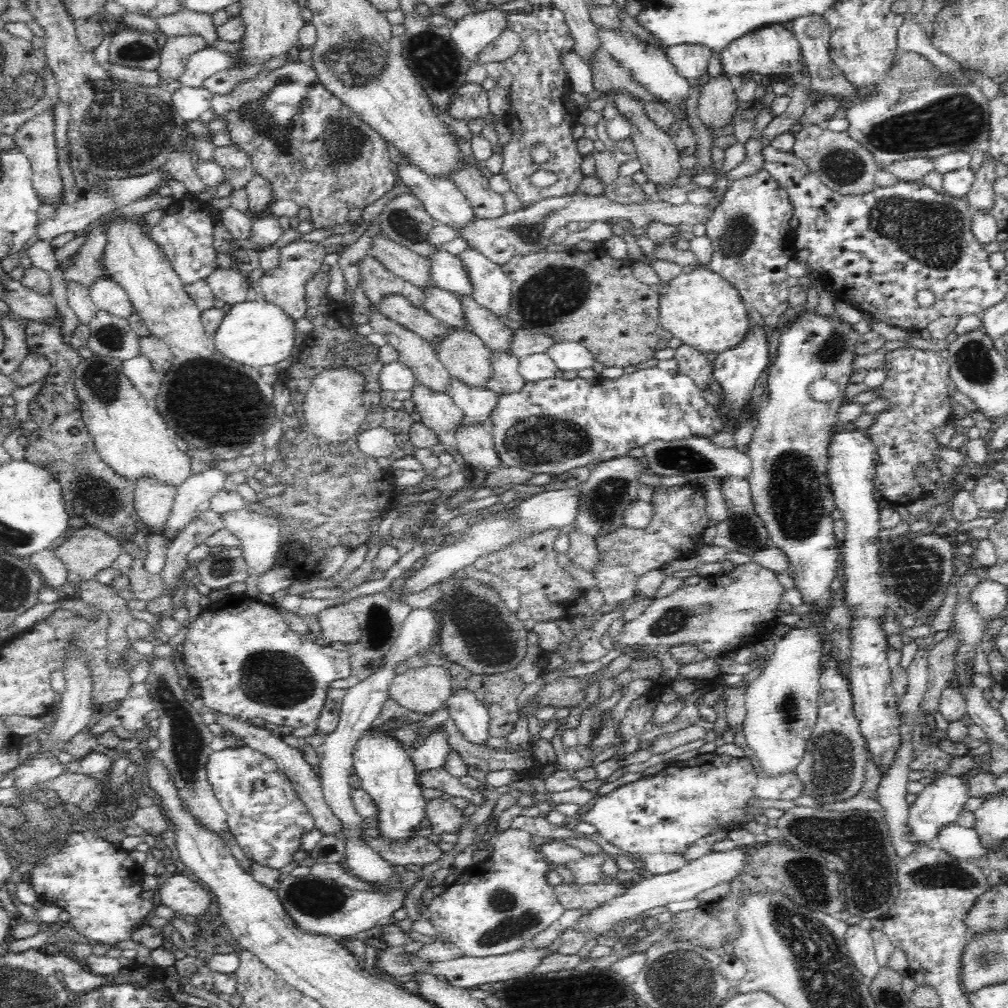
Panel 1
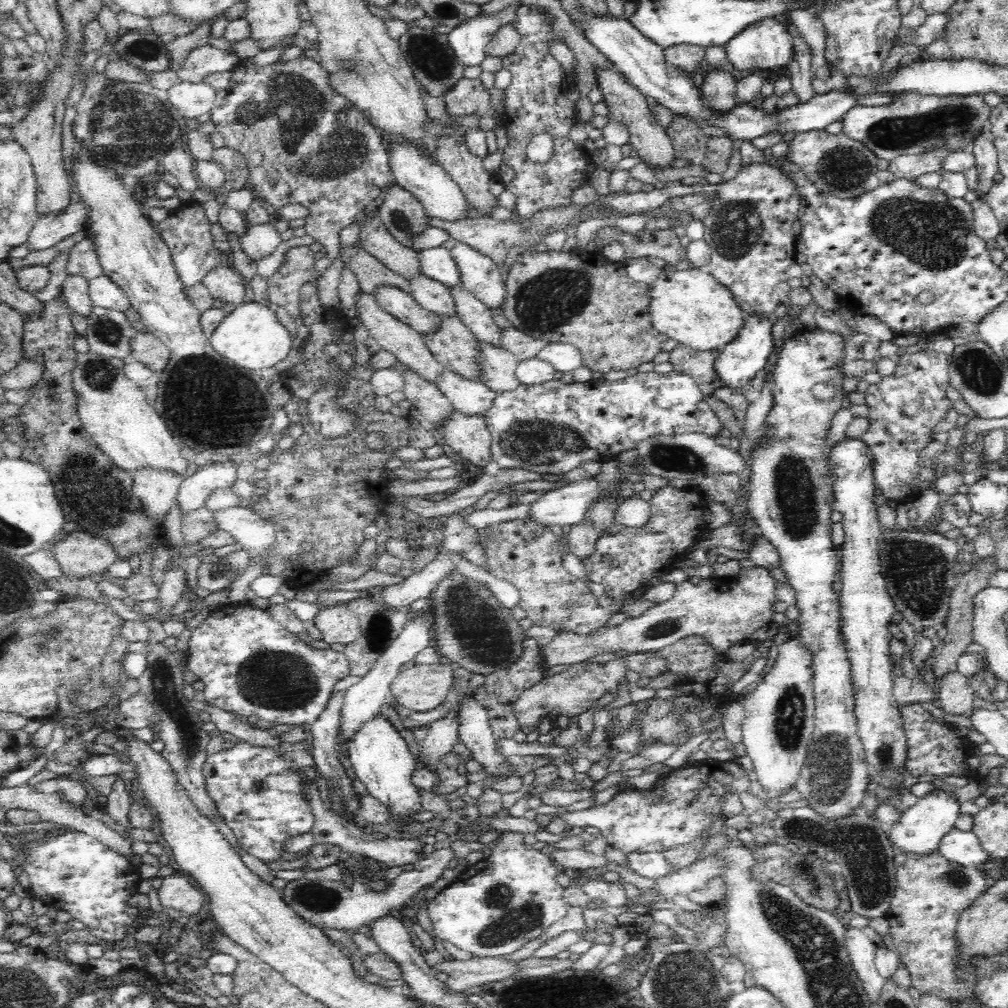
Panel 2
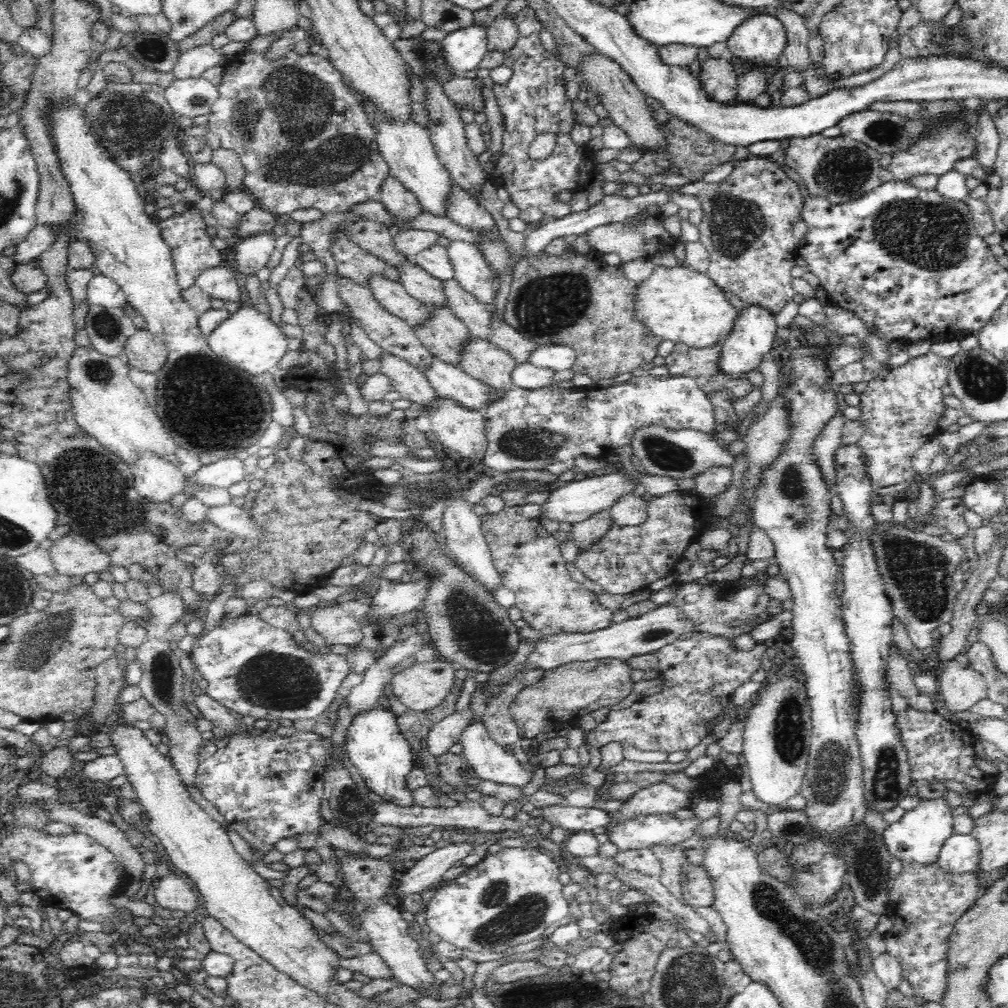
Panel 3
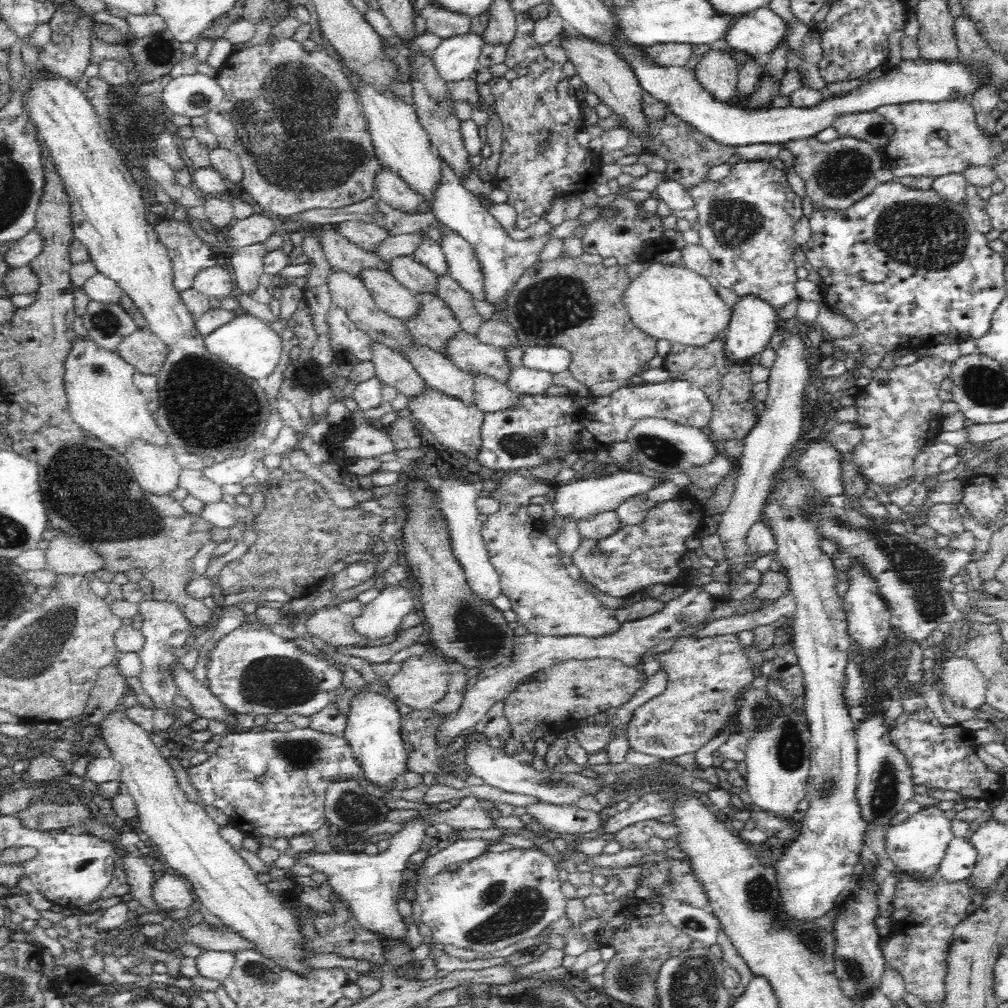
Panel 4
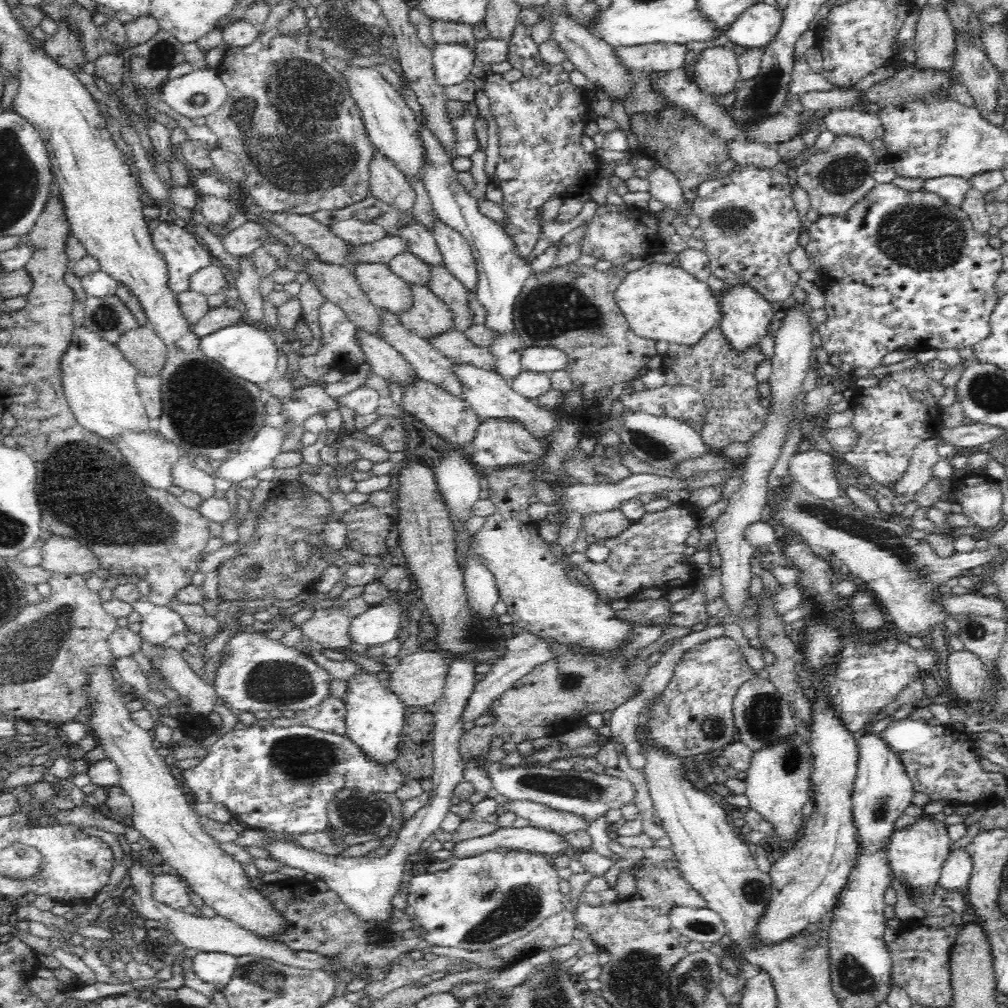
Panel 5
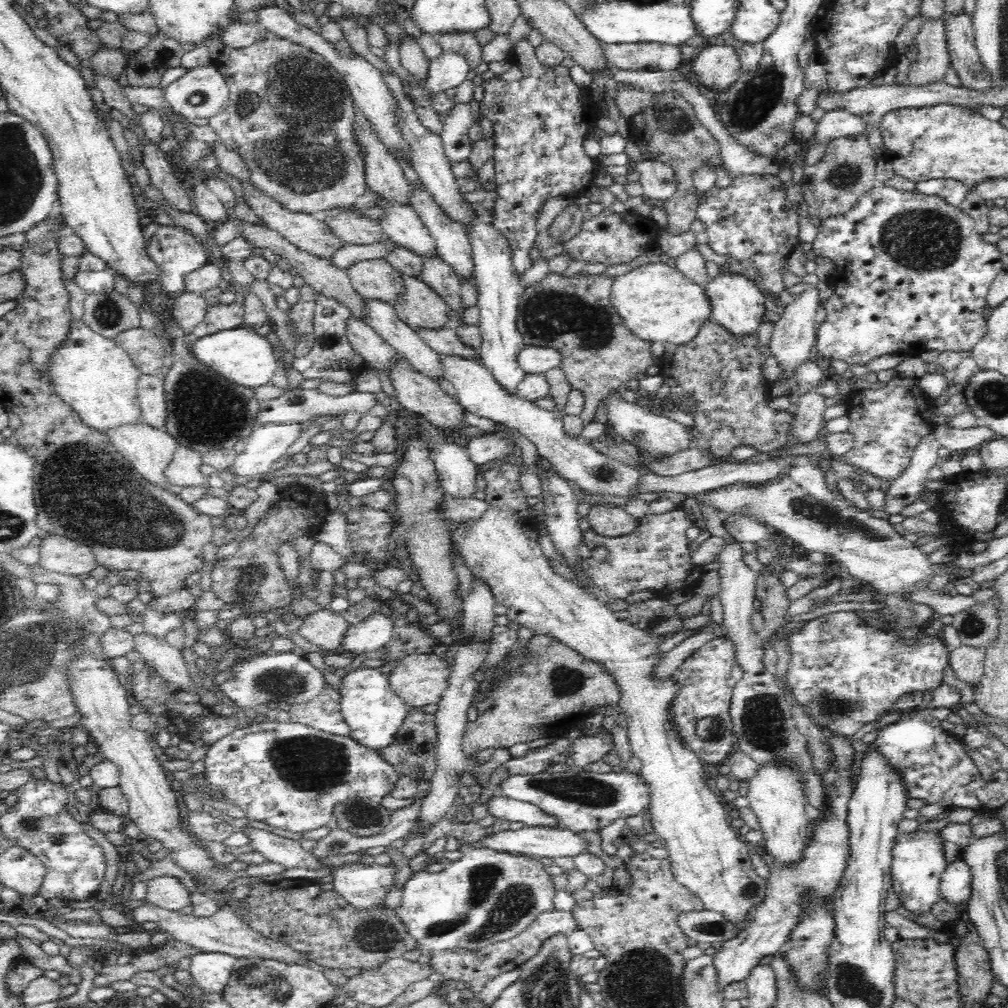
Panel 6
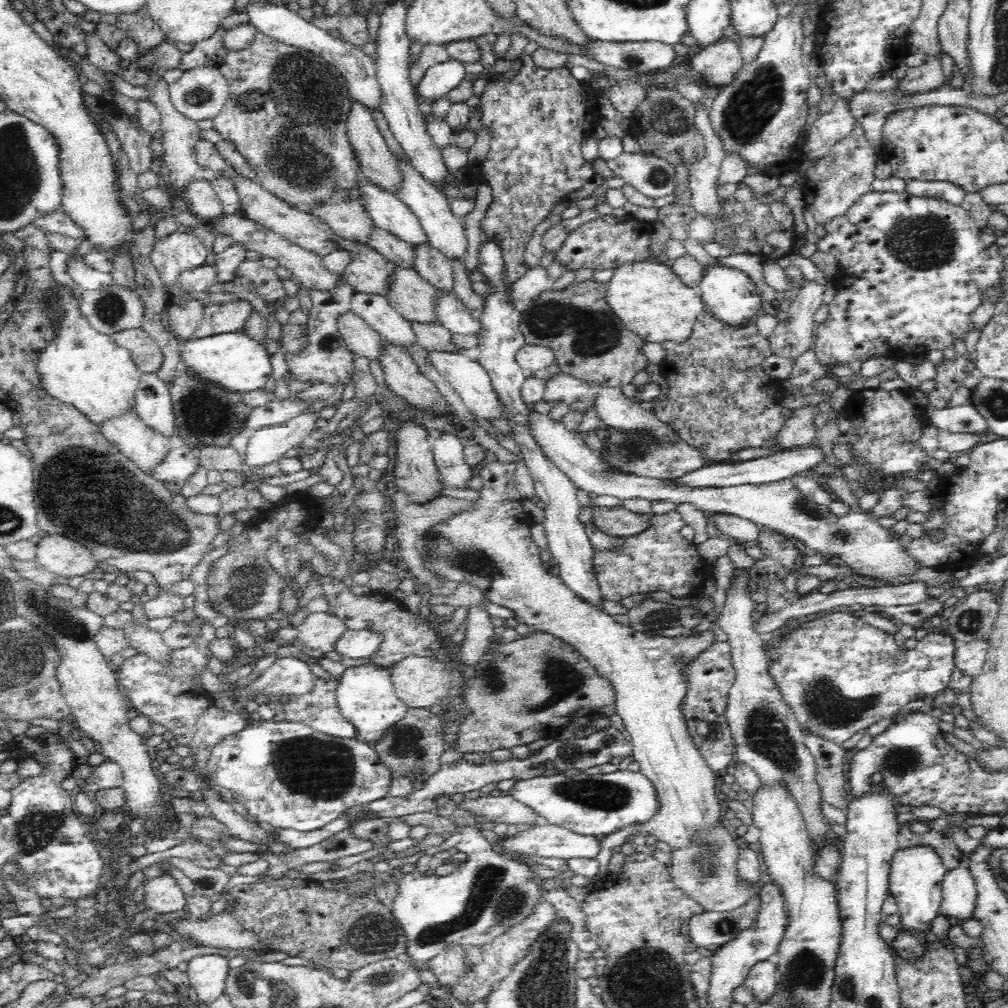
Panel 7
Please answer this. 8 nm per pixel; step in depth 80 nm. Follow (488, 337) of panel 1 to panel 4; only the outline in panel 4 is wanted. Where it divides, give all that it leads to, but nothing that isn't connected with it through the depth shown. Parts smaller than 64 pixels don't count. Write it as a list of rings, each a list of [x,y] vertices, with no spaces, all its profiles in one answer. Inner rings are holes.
[[[450,274],[437,275],[437,295],[450,307],[460,329],[474,335],[484,320],[473,305],[473,296],[460,286]]]

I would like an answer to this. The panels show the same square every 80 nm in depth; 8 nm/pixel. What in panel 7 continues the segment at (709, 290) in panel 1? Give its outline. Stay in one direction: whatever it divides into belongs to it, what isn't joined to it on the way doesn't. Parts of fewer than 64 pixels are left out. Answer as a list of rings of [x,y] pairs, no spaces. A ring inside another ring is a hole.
[[[624,262],[616,266],[607,282],[604,300],[624,327],[646,343],[686,340],[692,334],[696,318],[705,312],[699,289],[681,284],[669,263]]]

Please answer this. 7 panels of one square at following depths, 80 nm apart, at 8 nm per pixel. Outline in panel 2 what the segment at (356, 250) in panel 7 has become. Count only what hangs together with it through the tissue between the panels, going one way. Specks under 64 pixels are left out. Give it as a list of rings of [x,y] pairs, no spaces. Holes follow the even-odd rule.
[[[377,284],[374,295],[376,302],[385,312],[408,324],[420,334],[432,332],[440,324],[438,314],[420,306],[403,288],[396,285]]]

